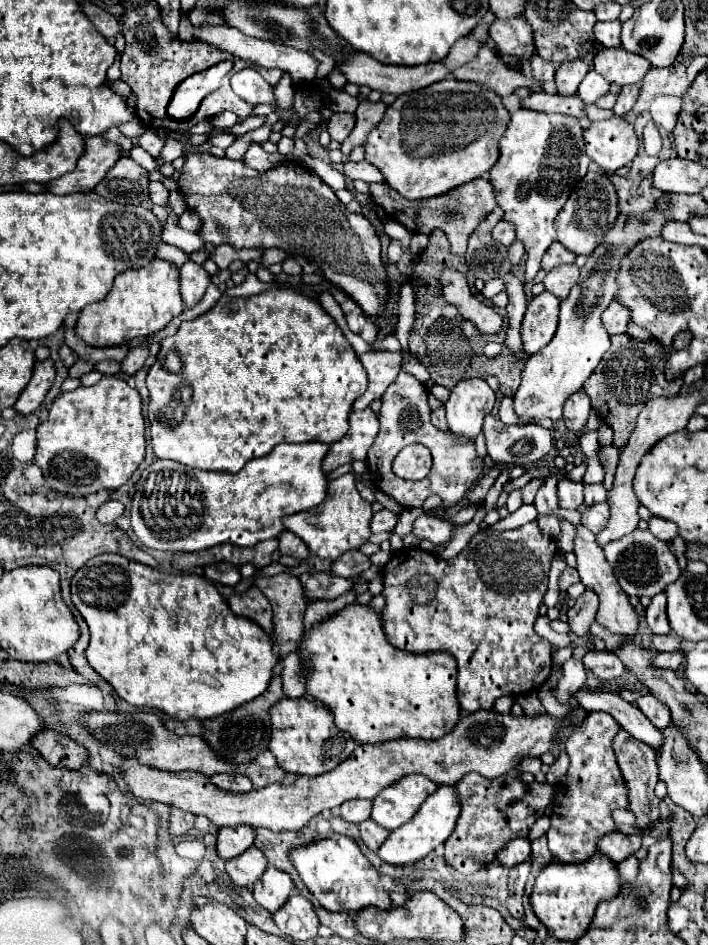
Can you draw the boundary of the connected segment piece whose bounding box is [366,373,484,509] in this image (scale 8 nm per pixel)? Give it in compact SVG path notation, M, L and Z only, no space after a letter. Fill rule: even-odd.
M400 373L396 381L388 387L388 391L382 397L382 409L380 409L380 431L368 451L368 473L374 479L374 485L396 499L406 509L418 509L424 505L426 497L438 495L442 499L442 507L450 509L456 507L466 493L478 483L478 479L484 475L484 463L476 457L474 443L456 443L450 433L444 433L436 429L430 423L430 405L426 401L428 391L426 387L412 375ZM410 443L422 443L432 451L434 465L424 481L406 481L398 479L392 471L392 461L398 455L398 451Z

